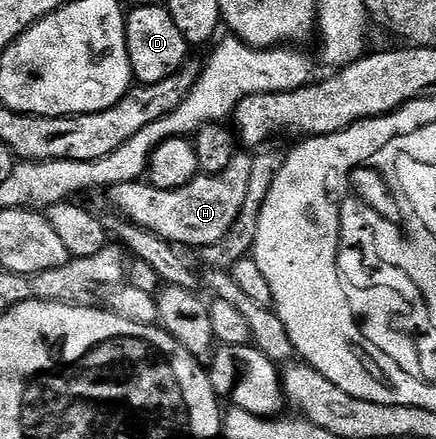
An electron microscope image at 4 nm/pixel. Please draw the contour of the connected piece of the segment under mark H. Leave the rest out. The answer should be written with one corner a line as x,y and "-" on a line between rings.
238,154
222,174
197,174
186,186
155,188
144,180
122,182
107,189
107,203
130,222
177,246
199,250
217,243
233,226
249,187
252,156

